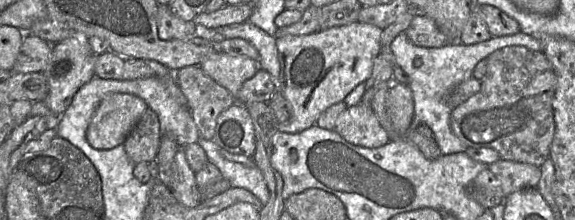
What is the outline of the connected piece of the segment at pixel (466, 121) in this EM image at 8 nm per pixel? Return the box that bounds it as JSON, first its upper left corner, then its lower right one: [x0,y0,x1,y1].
[450,46,557,167]

